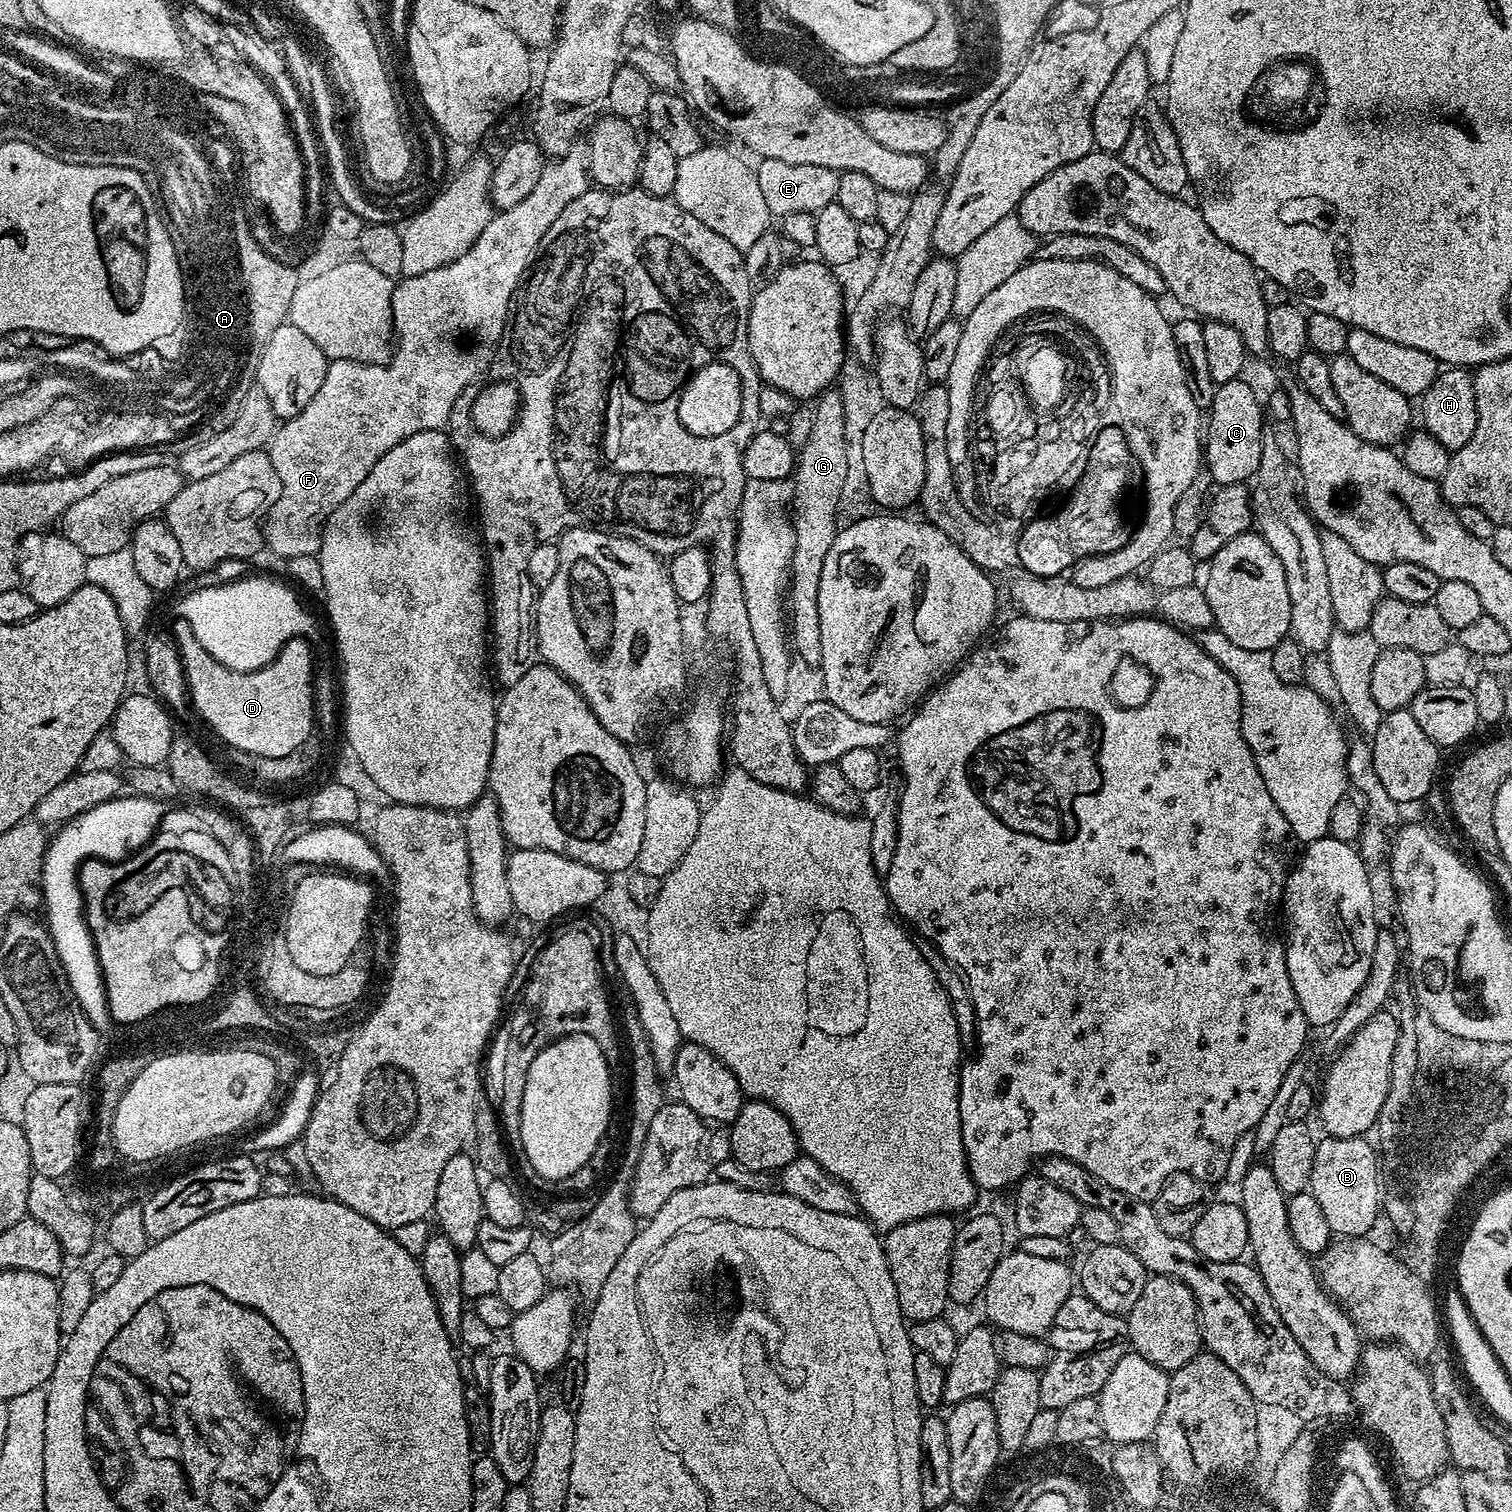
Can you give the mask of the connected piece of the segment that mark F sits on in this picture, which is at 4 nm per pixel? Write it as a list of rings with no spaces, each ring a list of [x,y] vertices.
[[[573,150],[553,159],[542,170],[538,186],[534,186],[518,206],[497,211],[479,238],[469,244],[457,260],[426,270],[426,274],[404,276],[393,287],[392,330],[396,353],[392,361],[385,368],[379,362],[331,361],[318,394],[314,394],[294,418],[283,421],[267,445],[268,457],[274,462],[274,470],[278,470],[278,482],[282,482],[282,494],[264,521],[267,551],[281,556],[284,562],[298,556],[317,555],[324,537],[324,525],[332,517],[332,510],[346,502],[346,498],[366,482],[366,474],[374,470],[377,462],[394,450],[394,446],[410,438],[410,434],[440,430],[447,425],[450,414],[457,407],[456,399],[491,362],[492,347],[501,343],[500,316],[509,315],[514,297],[526,273],[533,267],[536,249],[540,247],[546,230],[550,230],[554,218],[558,218],[558,214],[562,214],[562,210],[566,210],[566,206],[587,192],[589,187],[590,164],[585,153],[583,156],[579,150]]]

